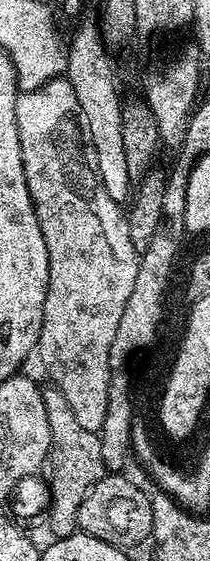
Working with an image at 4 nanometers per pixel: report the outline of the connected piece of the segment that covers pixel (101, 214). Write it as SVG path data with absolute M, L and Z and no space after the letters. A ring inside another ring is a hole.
M54 77L38 90L17 95L21 159L49 257L49 287L35 350L38 355L41 353L41 362L53 381L50 383L63 394L71 412L75 412L75 420L79 420L81 427L97 432L108 412L111 397L108 354L140 264L139 252L131 244L126 211L122 203L113 200L107 188L103 188L97 153L93 143L87 140L87 130L81 117L81 104L68 77Z

